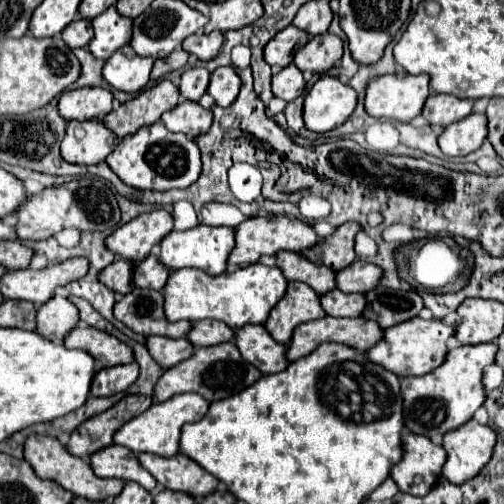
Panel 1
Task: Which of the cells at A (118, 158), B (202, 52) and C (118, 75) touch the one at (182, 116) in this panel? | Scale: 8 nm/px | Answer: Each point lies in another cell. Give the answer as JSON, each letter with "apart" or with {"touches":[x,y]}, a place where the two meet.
{"A":{"touches":[175,131]},"B":"apart","C":"apart"}

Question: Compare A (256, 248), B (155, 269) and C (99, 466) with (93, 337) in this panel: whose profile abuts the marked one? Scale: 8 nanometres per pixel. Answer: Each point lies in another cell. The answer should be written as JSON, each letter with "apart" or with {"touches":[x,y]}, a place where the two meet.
{"A":"apart","B":"apart","C":"apart"}

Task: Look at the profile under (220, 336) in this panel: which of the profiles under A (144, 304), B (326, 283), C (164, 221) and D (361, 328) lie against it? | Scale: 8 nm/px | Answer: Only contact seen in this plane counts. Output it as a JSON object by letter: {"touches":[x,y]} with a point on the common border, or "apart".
{"A":{"touches":[190,330]},"B":"apart","C":"apart","D":"apart"}

